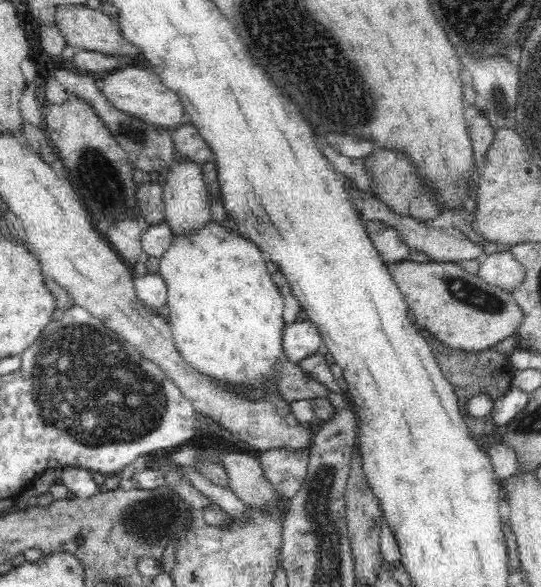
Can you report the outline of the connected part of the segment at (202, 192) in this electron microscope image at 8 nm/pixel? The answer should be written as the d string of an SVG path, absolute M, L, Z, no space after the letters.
M178 162L169 168L166 184L163 185L163 204L165 206L165 222L173 236L186 234L187 231L198 230L212 220L210 214L210 194L204 183L202 164L198 162Z

